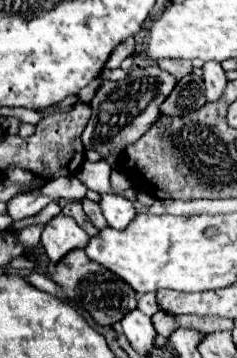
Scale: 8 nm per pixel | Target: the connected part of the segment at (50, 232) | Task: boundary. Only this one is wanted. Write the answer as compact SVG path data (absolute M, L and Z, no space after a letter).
M56 214L42 230L42 244L52 264L56 264L66 252L74 248L84 248L88 244L88 234L76 224L74 218L66 214Z

